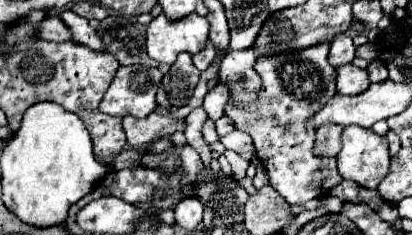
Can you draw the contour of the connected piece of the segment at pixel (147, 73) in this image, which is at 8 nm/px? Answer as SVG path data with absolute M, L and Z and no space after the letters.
M120 66L100 110L114 116L146 118L156 110L156 92L162 82L162 72L150 66Z

